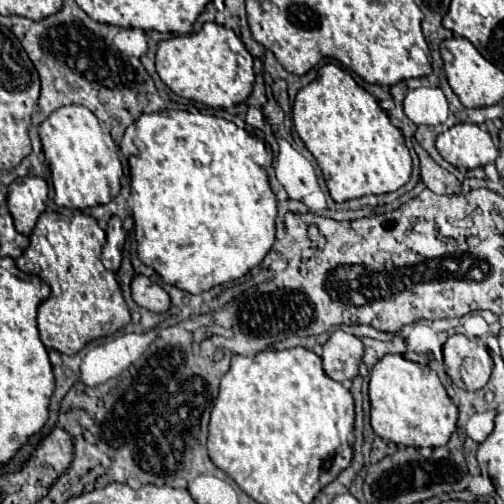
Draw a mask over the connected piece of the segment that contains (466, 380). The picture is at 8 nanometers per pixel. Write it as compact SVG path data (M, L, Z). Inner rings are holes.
M451 335L443 345L444 368L451 381L467 391L483 389L491 377L491 357L487 347L465 335Z

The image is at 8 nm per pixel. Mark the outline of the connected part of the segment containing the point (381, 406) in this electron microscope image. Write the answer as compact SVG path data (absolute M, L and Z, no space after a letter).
M385 355L375 363L369 381L369 399L373 431L397 445L439 447L447 443L457 427L459 411L437 373L429 365L407 361L403 355Z

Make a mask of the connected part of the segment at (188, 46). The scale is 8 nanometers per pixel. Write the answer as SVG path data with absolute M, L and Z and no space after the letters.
M205 23L199 33L177 35L159 43L157 73L161 81L179 97L203 103L207 107L233 107L243 103L253 91L253 57L243 41L217 23Z

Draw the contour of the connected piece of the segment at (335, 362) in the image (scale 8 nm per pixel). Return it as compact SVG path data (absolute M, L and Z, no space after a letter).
M337 329L323 345L323 369L331 379L347 383L359 373L363 353L365 345L359 337Z

